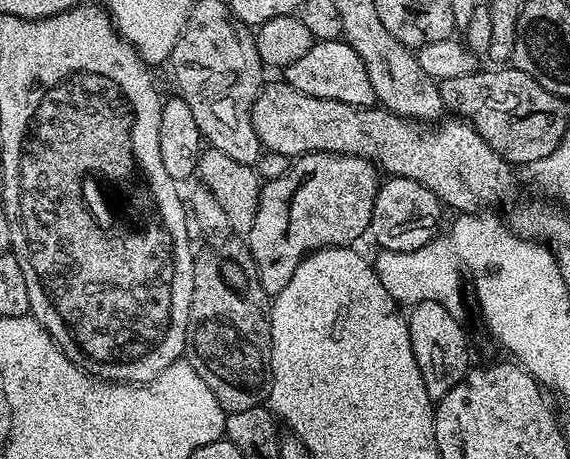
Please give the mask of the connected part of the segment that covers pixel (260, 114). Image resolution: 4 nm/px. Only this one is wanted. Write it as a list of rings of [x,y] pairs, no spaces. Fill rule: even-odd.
[[[278,79],[265,86],[259,93],[252,107],[252,127],[256,127],[256,135],[260,139],[263,150],[279,153],[289,159],[305,157],[308,153],[343,153],[356,155],[373,161],[383,174],[391,173],[394,179],[417,181],[419,185],[428,187],[438,196],[443,206],[459,209],[462,215],[478,215],[489,210],[490,205],[498,205],[506,201],[514,193],[514,177],[509,161],[492,151],[488,143],[471,127],[469,121],[461,119],[443,119],[436,124],[420,121],[409,121],[406,117],[397,117],[381,107],[356,107],[348,103],[340,103],[336,99],[320,99],[312,95],[304,95],[304,91],[296,91],[296,87],[287,85],[285,80]]]

